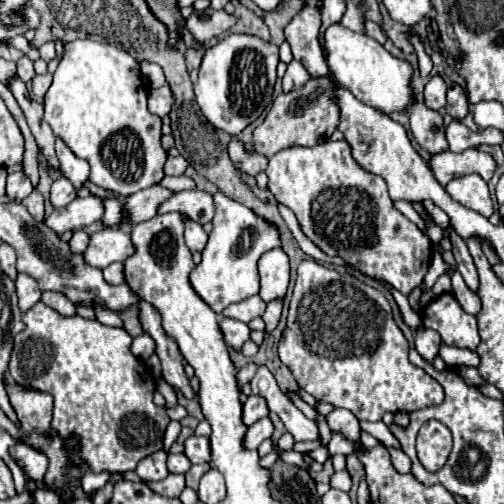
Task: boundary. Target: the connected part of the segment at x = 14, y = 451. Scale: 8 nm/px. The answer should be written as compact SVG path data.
M20 443L20 445L10 447L10 457L34 481L42 481L44 479L46 469L48 469L48 457L44 457L44 453L40 453L40 449L34 449L28 443Z

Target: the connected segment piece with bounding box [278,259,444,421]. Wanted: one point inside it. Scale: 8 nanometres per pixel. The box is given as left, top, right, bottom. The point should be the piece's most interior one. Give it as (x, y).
(341, 342)

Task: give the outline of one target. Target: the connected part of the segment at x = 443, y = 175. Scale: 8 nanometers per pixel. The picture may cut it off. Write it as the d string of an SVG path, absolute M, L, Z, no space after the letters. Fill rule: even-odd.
M466 149L462 153L444 151L438 155L432 155L430 169L434 171L434 177L438 179L440 185L446 185L448 181L470 173L478 173L484 181L490 181L496 171L496 161L490 153L484 153L478 149Z

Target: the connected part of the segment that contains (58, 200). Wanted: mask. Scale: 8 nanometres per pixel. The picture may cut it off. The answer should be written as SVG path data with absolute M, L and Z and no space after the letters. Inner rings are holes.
M60 177L52 183L52 191L50 191L50 201L54 207L64 207L70 201L76 199L76 189L72 187L72 183L66 177Z

